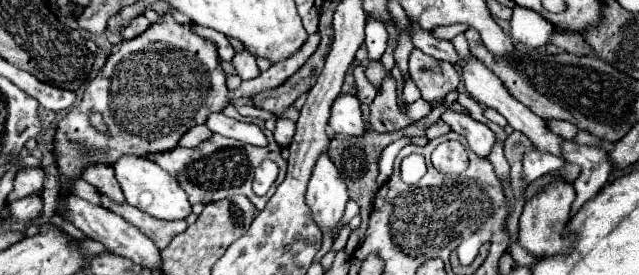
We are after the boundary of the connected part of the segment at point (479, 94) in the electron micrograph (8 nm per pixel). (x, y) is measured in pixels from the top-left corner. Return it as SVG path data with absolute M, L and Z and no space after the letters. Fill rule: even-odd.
M470 56L468 62L466 62L466 68L462 70L462 78L464 78L464 82L466 82L468 94L470 94L476 102L480 102L480 104L484 104L484 106L488 106L488 108L498 110L498 112L508 120L508 124L510 124L514 130L524 132L524 134L532 140L532 144L534 144L538 150L544 150L544 152L550 152L550 154L554 154L554 156L564 158L564 156L562 156L564 138L558 136L558 134L554 134L554 132L546 126L546 120L544 120L544 118L536 116L530 108L526 108L522 102L518 102L518 100L502 86L500 78L494 78L494 74L492 74L490 70L486 70L486 66L482 66L482 62L478 62L476 58Z

